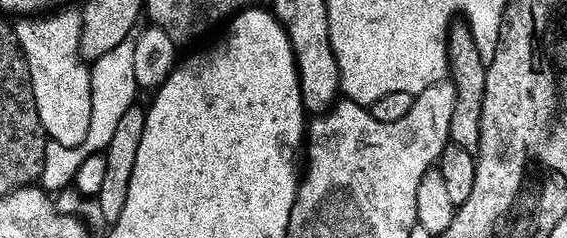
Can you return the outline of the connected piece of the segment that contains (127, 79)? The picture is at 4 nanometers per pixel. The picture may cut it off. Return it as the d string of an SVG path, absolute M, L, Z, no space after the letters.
M126 40L117 45L111 51L96 57L92 67L91 80L91 106L90 124L84 138L84 147L67 148L55 142L48 141L46 150L43 152L43 168L40 172L39 184L43 190L53 190L69 184L75 172L85 159L87 152L99 152L106 149L112 138L112 134L119 122L119 118L125 114L127 109L136 101L135 92L139 87L136 82L136 74L133 71L133 50L135 45L132 41Z

